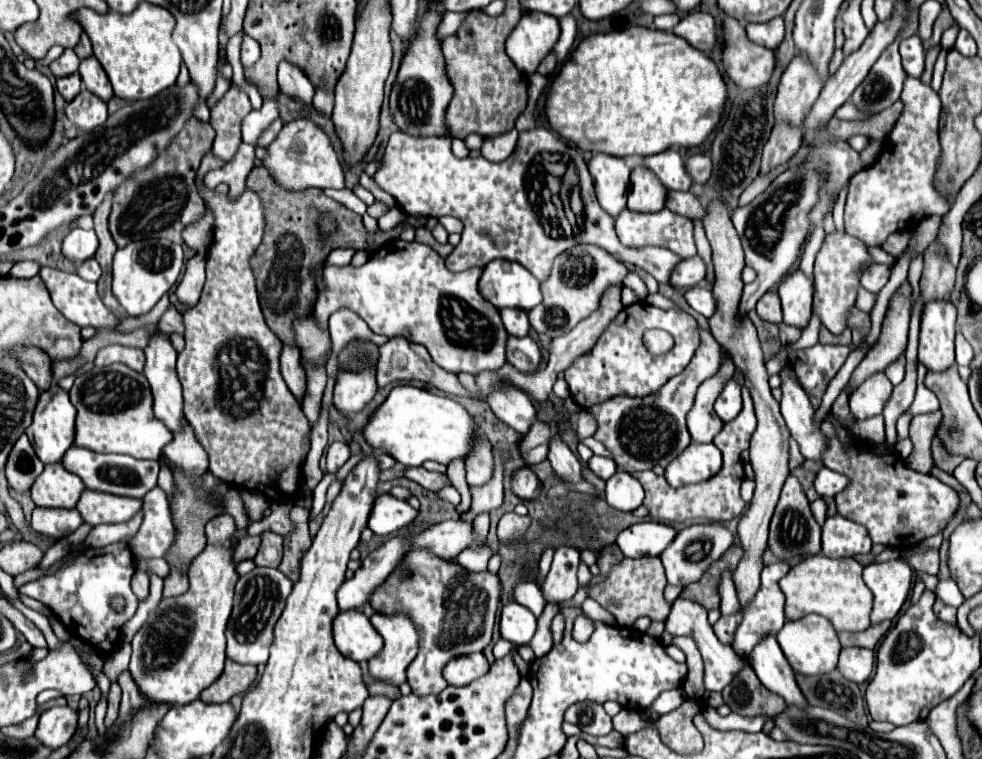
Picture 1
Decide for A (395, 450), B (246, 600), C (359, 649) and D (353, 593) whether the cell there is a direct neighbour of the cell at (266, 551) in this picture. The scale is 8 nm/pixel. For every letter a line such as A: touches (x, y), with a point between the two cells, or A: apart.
A: apart
B: touches (267, 566)
C: apart
D: apart

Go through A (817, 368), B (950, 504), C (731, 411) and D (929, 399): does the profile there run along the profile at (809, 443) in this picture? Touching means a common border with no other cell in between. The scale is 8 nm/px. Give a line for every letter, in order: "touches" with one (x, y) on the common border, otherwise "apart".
A: touches (807, 395)
B: touches (824, 442)
C: apart
D: apart

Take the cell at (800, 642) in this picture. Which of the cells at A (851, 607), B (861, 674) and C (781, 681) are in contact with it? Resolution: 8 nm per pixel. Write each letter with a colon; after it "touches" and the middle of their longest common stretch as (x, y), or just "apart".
A: touches (817, 614)
B: touches (838, 658)
C: touches (784, 655)

